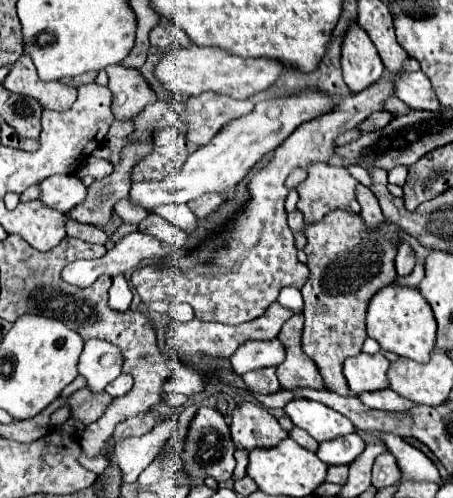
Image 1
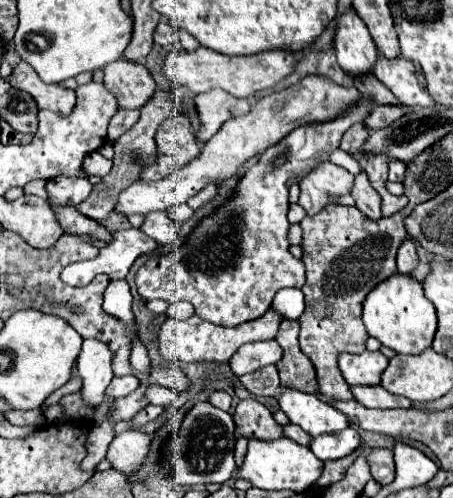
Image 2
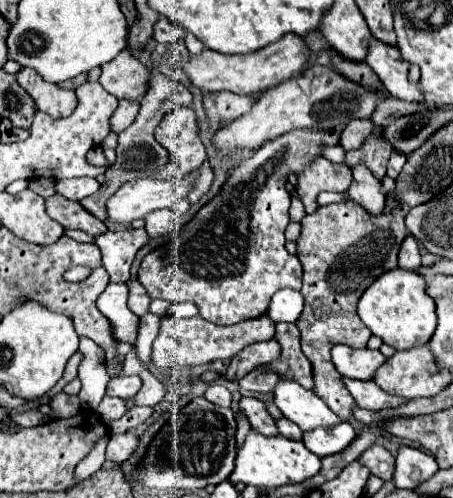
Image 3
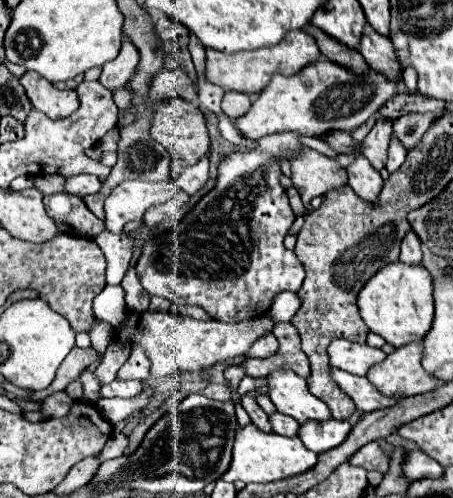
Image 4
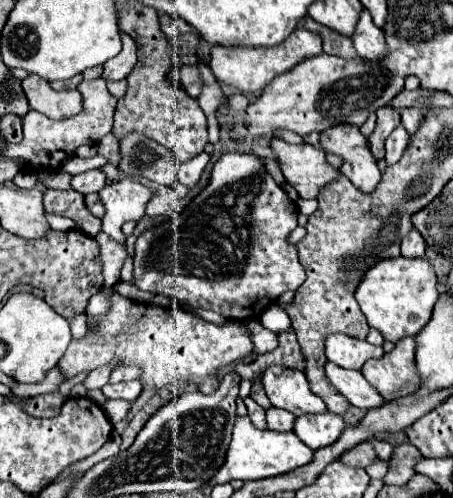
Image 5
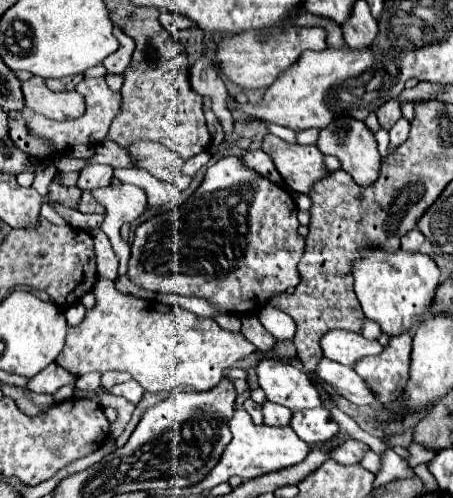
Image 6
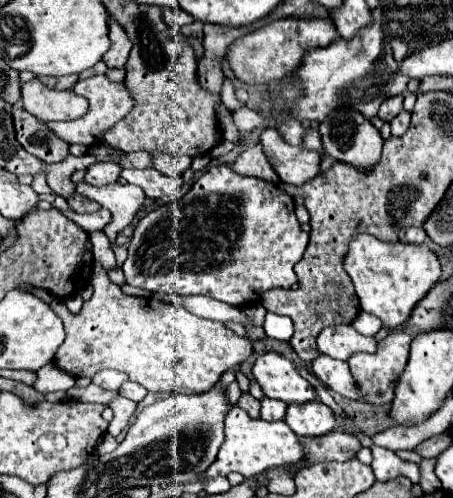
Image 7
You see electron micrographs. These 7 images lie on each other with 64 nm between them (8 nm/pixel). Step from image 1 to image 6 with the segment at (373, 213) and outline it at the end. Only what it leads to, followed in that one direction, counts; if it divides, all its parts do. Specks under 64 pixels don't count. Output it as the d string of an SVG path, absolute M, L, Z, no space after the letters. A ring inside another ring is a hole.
M338 116L328 128L320 130L318 144L322 154L332 154L342 162L342 170L348 172L356 184L360 186L370 186L378 180L380 176L380 154L378 154L378 144L374 134L366 128L364 122L352 120L352 116Z

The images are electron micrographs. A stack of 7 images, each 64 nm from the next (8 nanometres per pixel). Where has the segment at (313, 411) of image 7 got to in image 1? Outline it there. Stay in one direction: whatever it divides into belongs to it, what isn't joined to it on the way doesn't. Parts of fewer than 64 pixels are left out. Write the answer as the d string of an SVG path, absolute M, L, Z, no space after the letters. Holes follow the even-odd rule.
M358 434L340 436L340 440L328 440L328 444L320 444L316 456L328 466L348 466L364 452L364 448L366 444Z

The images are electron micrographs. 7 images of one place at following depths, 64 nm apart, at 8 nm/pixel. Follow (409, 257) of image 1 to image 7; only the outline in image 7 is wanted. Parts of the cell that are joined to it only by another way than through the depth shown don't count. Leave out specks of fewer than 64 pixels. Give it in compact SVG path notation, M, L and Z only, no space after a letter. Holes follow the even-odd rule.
M404 228L404 232L400 232L400 240L404 244L422 244L426 240L424 230L422 228Z

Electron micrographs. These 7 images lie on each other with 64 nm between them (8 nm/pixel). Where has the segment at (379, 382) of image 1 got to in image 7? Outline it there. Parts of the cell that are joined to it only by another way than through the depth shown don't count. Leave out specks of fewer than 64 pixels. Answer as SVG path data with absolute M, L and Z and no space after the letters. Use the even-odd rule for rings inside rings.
M332 326L324 328L318 336L318 350L336 360L348 360L356 352L376 352L376 340L362 336L352 326Z

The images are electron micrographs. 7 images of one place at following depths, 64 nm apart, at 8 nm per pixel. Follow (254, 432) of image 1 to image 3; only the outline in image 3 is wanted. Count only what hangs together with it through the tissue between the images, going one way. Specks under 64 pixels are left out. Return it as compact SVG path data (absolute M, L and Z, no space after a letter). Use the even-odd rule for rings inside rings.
M242 398L240 400L240 414L244 414L250 422L250 428L262 436L276 436L278 428L274 418L268 414L266 406L256 398Z

